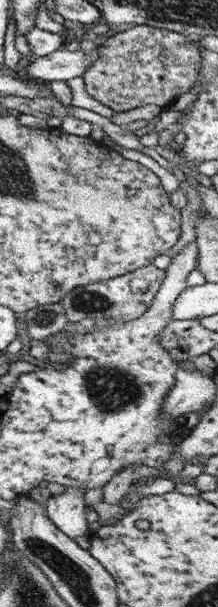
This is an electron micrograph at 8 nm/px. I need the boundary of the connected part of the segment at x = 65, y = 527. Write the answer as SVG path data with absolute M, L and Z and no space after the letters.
M66 486L66 493L62 495L52 495L44 505L44 513L62 530L68 538L76 536L88 536L91 533L88 527L88 520L85 515L84 500L86 490L82 488L72 488Z

